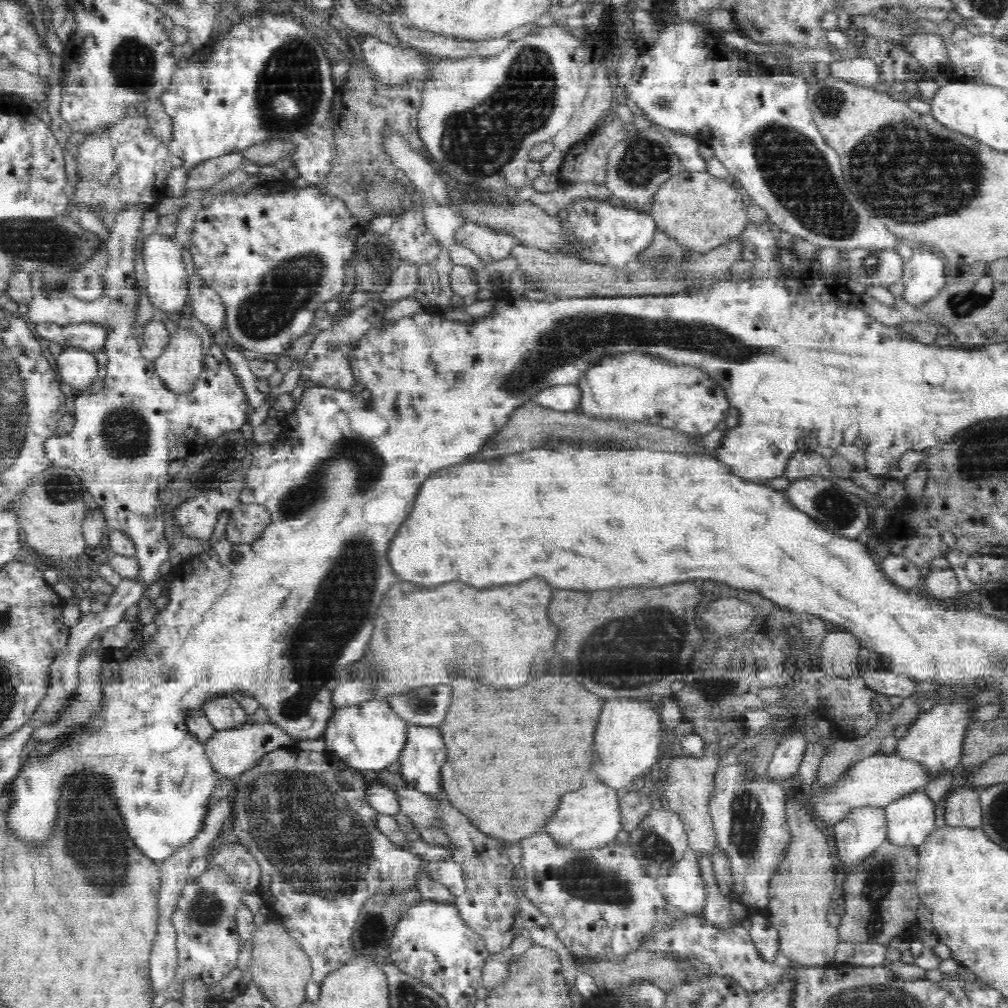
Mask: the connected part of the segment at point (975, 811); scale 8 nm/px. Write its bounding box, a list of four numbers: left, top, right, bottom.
[946,787,983,826]

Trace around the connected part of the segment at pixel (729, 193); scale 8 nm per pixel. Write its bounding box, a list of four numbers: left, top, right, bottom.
[650,170,749,254]

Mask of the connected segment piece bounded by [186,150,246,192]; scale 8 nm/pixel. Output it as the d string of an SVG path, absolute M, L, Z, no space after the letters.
M234 150L222 156L216 156L213 159L205 160L198 164L198 168L190 174L186 184L188 192L197 189L208 189L219 185L220 182L233 171L246 164L246 158L243 150Z

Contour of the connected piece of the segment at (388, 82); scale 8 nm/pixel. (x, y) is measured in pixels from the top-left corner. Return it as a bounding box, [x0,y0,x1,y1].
[352,35,424,86]

